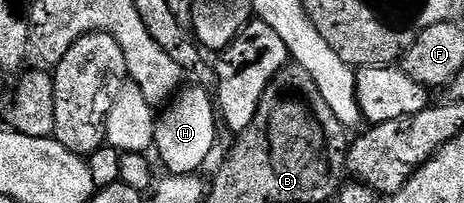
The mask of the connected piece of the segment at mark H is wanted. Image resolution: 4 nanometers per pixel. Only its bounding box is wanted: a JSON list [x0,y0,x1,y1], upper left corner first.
[153,84,220,175]

